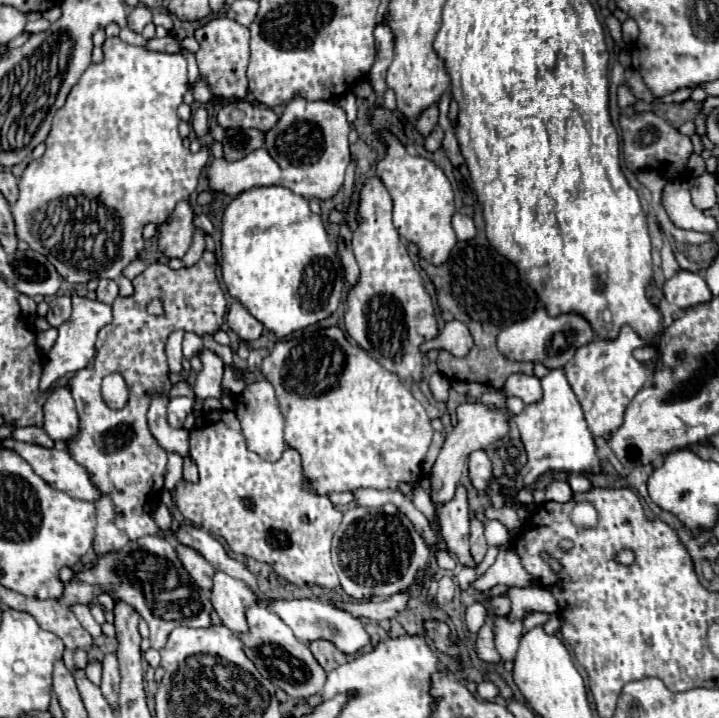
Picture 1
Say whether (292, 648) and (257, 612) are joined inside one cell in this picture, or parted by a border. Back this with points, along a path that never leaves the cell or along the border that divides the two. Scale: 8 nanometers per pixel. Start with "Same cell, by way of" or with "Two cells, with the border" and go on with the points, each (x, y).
Same cell, by way of (277, 638)

